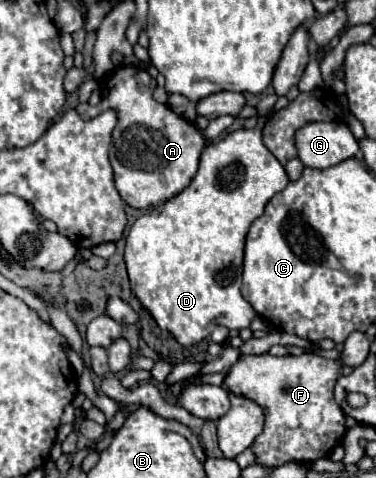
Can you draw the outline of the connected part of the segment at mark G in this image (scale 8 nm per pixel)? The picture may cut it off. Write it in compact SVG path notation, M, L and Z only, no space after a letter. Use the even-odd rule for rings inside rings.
M310 122L294 136L298 158L308 168L328 168L346 158L360 156L360 148L350 128L338 122Z

